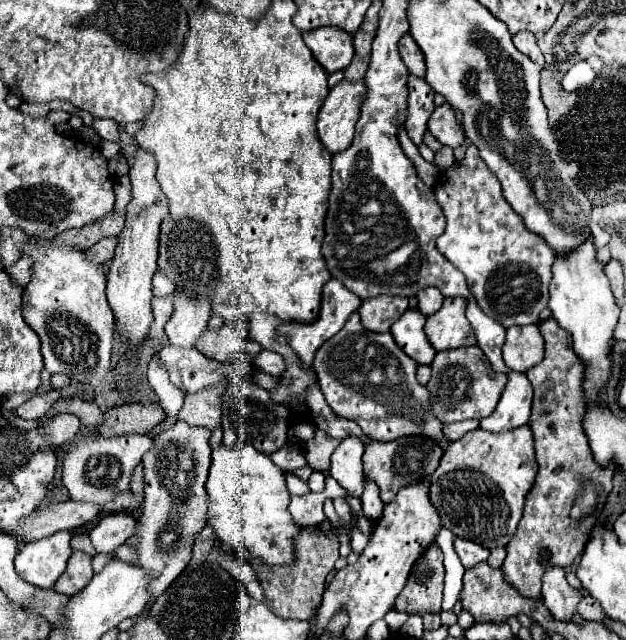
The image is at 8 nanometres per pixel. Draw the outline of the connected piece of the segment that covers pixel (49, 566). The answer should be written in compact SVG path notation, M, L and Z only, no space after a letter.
M56 532L48 538L24 544L16 556L18 576L36 588L50 590L72 556L70 536L70 532Z

